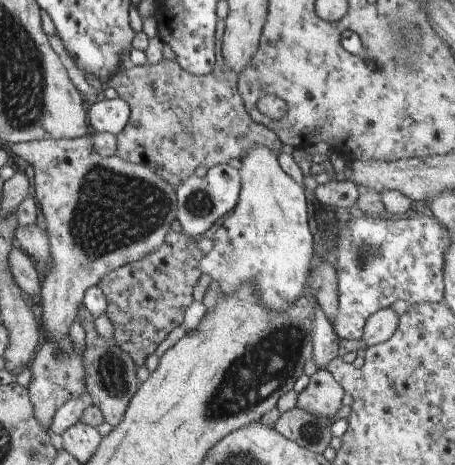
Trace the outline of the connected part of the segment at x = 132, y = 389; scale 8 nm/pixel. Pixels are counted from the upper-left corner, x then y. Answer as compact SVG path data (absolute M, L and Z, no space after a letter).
M79 307L77 322L85 330L85 349L83 365L85 366L86 391L93 400L93 405L97 406L103 414L104 422L116 426L121 422L125 410L135 395L138 388L136 371L138 367L113 339L103 338L96 332L94 317L85 309Z

